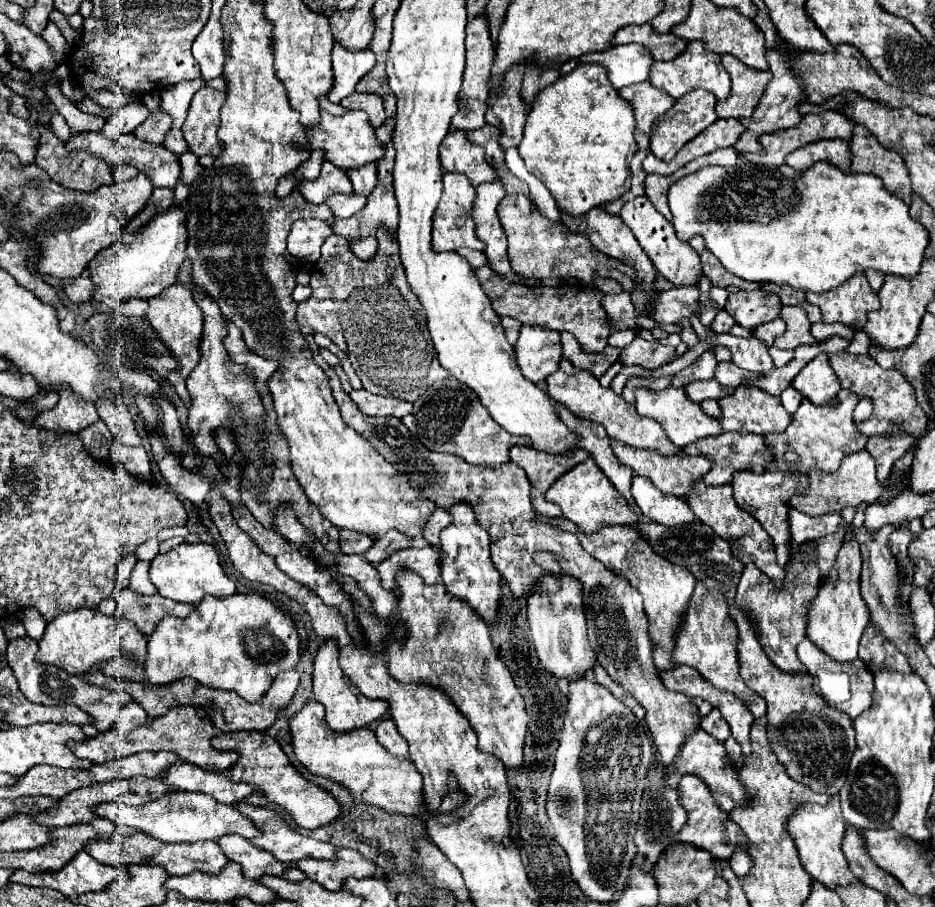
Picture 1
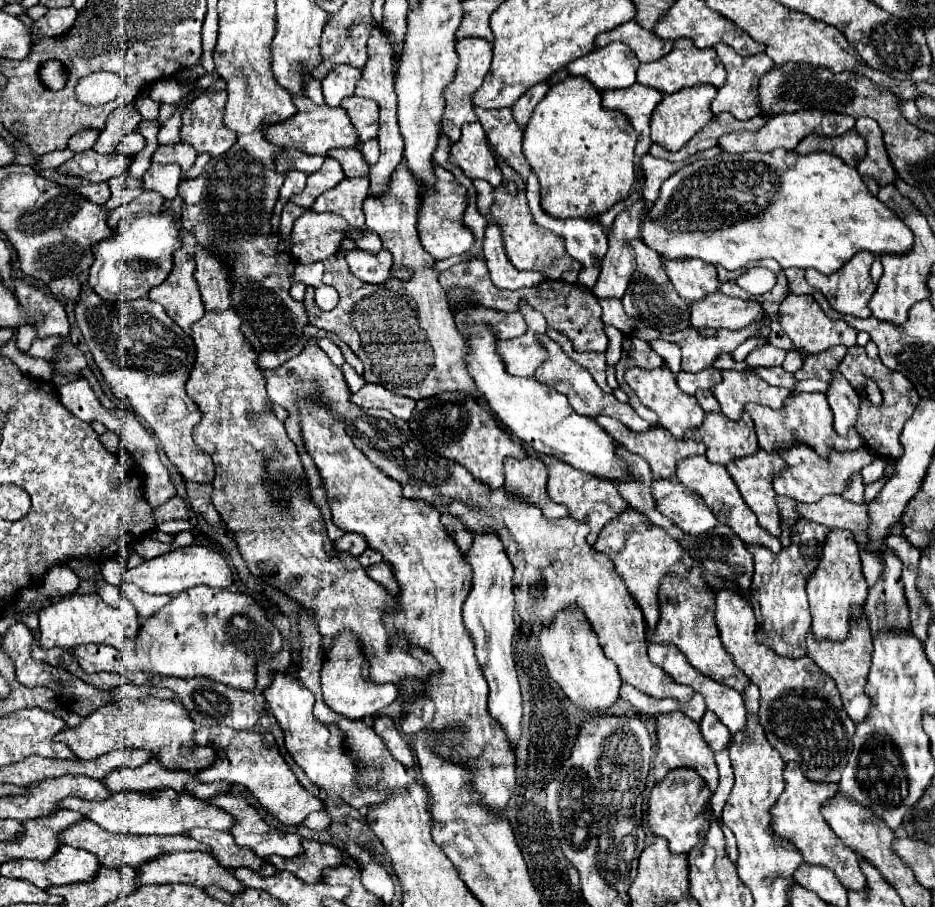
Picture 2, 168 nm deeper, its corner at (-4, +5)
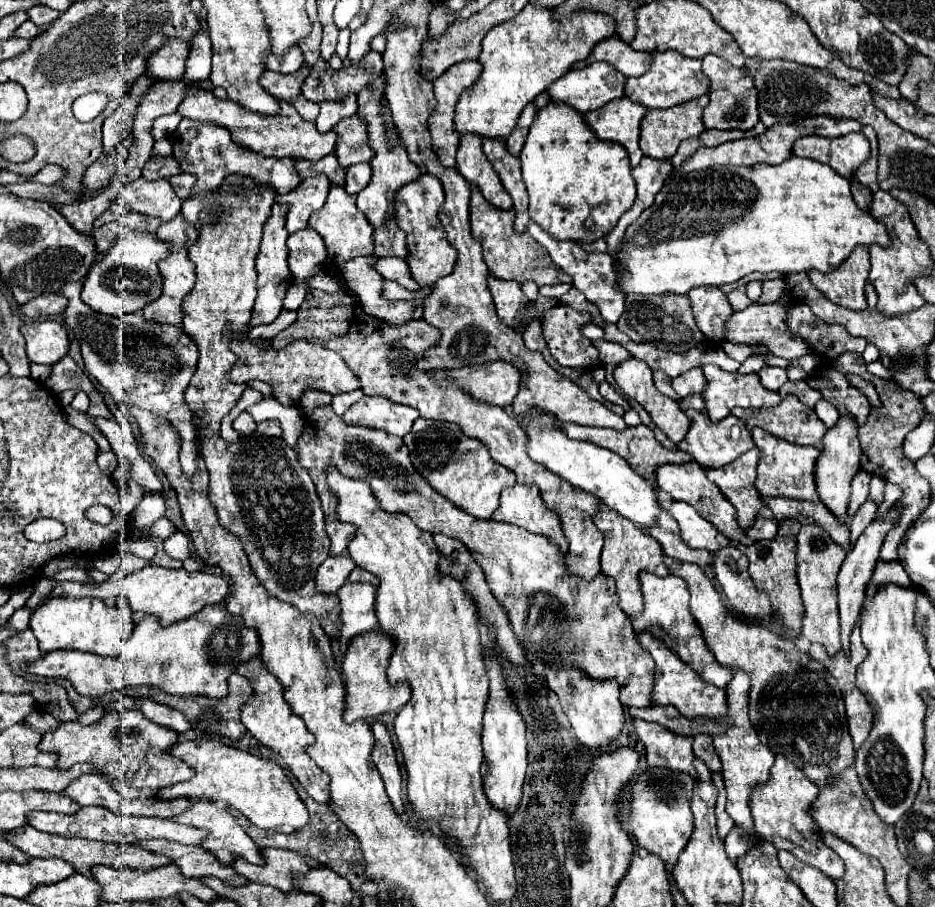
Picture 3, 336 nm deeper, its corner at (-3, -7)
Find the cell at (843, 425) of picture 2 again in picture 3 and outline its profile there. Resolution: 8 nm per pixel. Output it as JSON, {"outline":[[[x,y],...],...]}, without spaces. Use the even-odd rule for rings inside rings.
{"outline":[[[841,414],[837,424],[827,430],[823,436],[823,452],[817,460],[815,472],[817,472],[817,494],[839,516],[841,520],[847,520],[847,502],[851,492],[851,480],[859,472],[859,458],[861,458],[861,444],[857,438],[857,422],[851,414]]]}

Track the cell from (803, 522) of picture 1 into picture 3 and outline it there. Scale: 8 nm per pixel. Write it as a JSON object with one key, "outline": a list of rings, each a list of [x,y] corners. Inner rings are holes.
{"outline":[[[763,508],[755,520],[755,526],[751,530],[747,530],[747,534],[753,540],[775,540],[777,538],[777,528],[779,528],[779,520],[775,520],[771,508]]]}

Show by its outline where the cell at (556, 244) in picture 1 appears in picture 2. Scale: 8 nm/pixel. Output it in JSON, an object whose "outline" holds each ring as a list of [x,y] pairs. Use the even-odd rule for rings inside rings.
{"outline":[[[514,178],[514,188],[508,186],[508,182],[504,182],[500,188],[492,188],[488,182],[476,180],[474,188],[478,192],[476,206],[478,206],[480,212],[488,210],[488,214],[486,214],[488,224],[500,226],[502,240],[504,240],[504,250],[506,250],[506,256],[508,256],[508,260],[512,262],[514,268],[542,272],[550,280],[560,278],[560,274],[564,270],[580,270],[580,264],[576,264],[576,260],[570,260],[570,256],[566,256],[562,240],[558,236],[554,236],[552,232],[548,232],[546,228],[540,228],[532,222],[532,216],[528,212],[528,204],[526,204],[526,194],[524,194],[522,180]]]}

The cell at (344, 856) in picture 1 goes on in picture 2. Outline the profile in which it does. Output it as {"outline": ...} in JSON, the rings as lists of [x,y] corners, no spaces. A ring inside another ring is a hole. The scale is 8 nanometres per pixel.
{"outline":[[[304,838],[302,848],[304,848],[304,852],[300,856],[294,856],[294,860],[280,858],[280,856],[268,856],[264,860],[268,860],[278,870],[292,872],[294,876],[298,876],[306,884],[314,884],[314,882],[322,880],[324,868],[338,866],[338,864],[342,864],[342,858],[344,858],[344,854],[336,846],[322,844],[316,840]]]}

